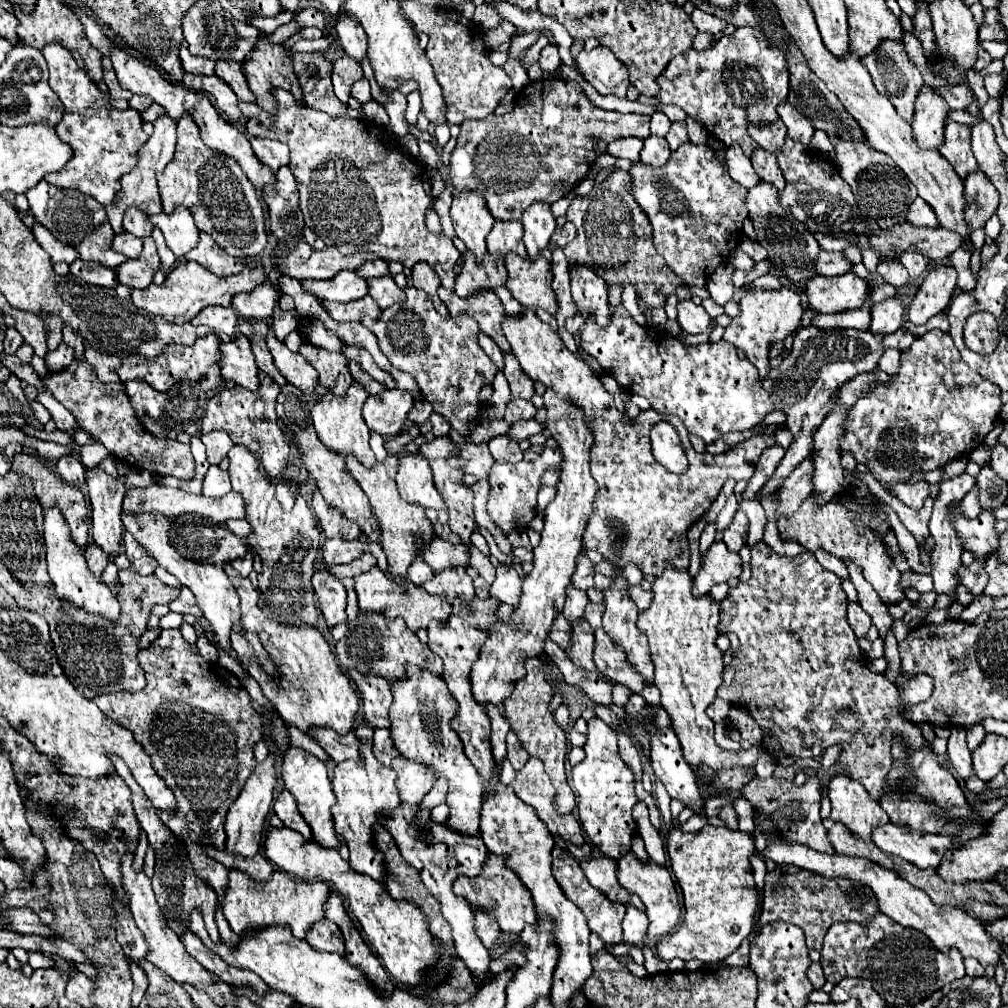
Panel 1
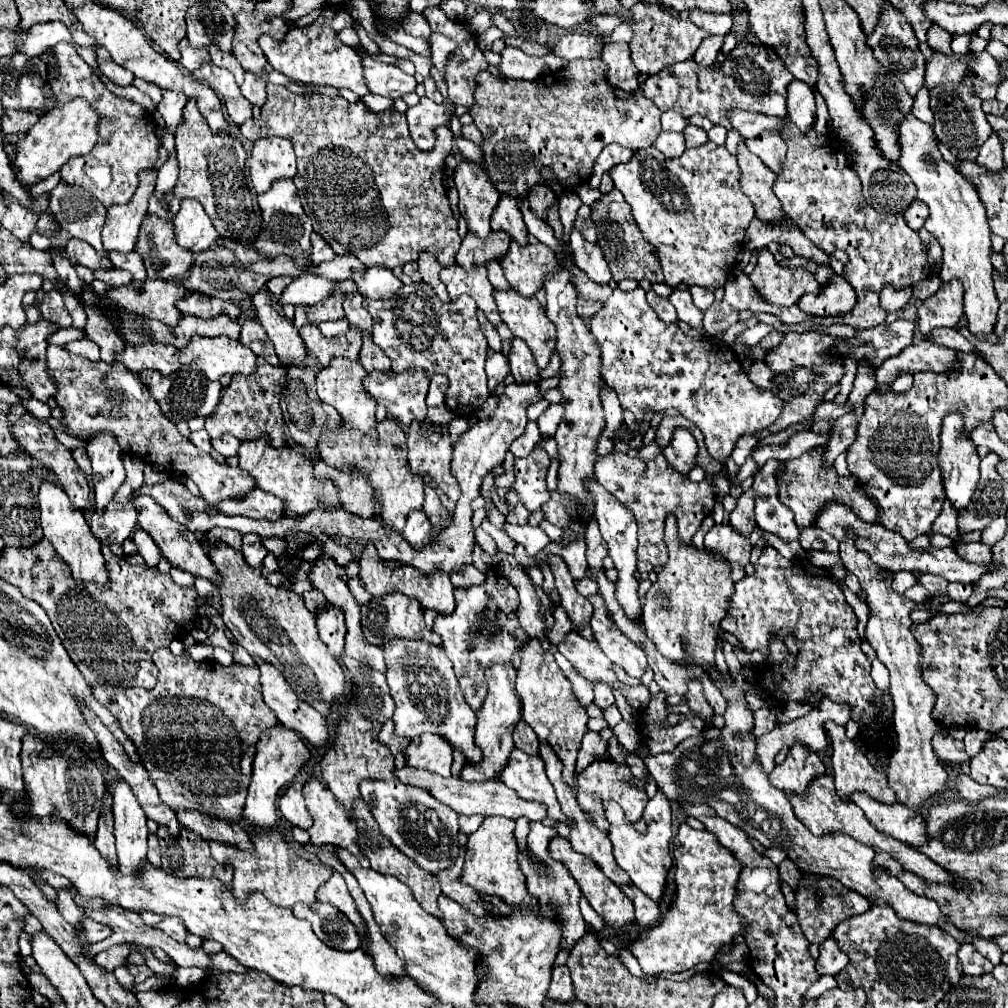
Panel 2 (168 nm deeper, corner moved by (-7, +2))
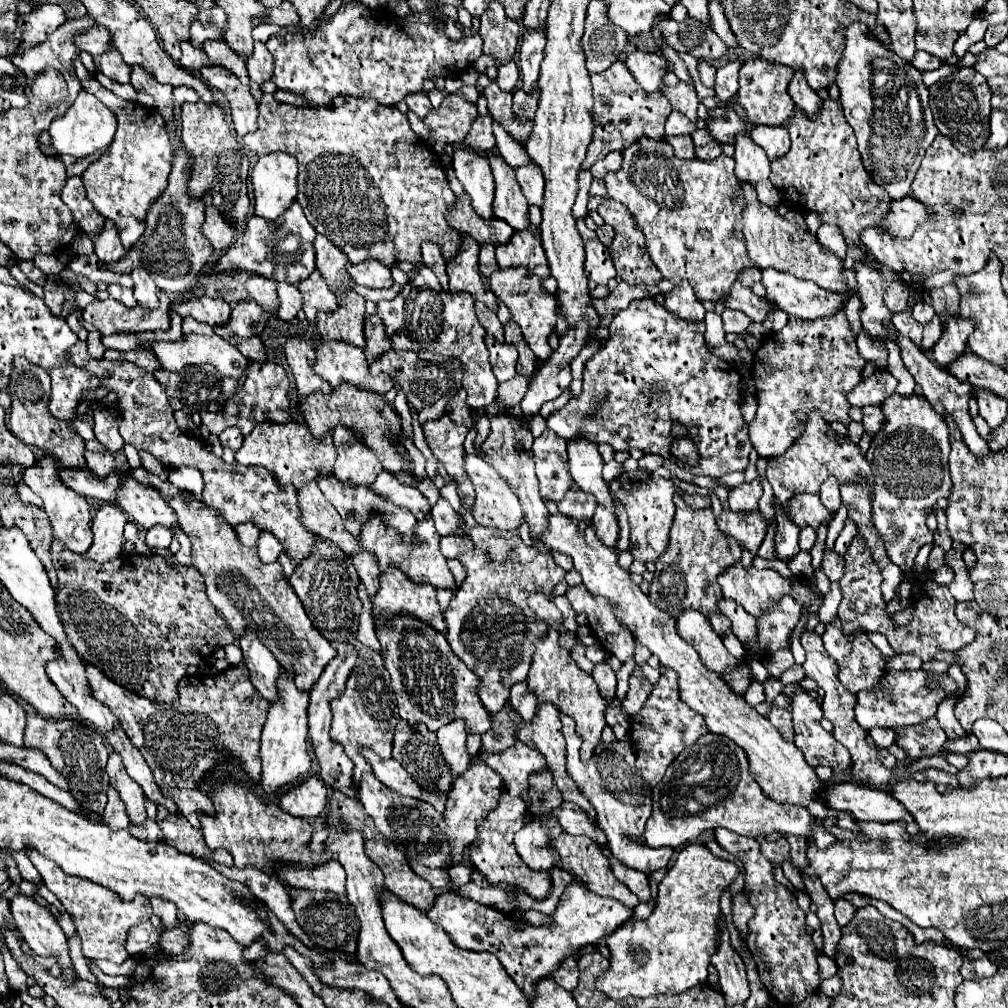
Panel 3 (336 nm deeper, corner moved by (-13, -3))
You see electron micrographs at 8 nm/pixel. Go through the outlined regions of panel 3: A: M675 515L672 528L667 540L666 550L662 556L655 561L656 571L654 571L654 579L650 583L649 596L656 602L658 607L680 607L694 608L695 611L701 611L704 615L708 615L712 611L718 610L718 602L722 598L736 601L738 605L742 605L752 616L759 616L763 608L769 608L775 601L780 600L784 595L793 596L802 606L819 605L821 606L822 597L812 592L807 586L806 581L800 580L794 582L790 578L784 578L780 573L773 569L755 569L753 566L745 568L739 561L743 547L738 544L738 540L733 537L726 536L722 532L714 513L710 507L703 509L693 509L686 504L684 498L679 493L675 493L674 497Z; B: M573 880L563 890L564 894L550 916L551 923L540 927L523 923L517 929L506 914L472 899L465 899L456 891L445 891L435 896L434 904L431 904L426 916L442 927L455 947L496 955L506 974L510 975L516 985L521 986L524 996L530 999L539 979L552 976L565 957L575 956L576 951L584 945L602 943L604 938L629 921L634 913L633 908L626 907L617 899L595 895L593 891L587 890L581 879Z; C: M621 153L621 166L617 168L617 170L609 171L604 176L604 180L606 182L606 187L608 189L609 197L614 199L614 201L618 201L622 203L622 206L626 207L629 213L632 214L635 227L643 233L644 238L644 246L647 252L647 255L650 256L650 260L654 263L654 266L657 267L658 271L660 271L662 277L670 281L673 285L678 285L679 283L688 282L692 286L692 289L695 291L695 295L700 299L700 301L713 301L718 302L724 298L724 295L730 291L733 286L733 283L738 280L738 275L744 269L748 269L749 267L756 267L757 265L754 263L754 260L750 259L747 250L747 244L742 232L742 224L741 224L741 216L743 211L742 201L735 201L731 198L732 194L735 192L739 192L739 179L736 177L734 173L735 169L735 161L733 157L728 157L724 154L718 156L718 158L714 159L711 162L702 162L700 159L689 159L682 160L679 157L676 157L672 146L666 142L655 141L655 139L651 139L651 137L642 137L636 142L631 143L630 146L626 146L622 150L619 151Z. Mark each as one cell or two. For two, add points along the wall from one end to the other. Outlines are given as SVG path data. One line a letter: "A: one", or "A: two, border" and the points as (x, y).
A: two, border (738, 561), (728, 566), (717, 577), (716, 580), (723, 597)
B: one
C: one

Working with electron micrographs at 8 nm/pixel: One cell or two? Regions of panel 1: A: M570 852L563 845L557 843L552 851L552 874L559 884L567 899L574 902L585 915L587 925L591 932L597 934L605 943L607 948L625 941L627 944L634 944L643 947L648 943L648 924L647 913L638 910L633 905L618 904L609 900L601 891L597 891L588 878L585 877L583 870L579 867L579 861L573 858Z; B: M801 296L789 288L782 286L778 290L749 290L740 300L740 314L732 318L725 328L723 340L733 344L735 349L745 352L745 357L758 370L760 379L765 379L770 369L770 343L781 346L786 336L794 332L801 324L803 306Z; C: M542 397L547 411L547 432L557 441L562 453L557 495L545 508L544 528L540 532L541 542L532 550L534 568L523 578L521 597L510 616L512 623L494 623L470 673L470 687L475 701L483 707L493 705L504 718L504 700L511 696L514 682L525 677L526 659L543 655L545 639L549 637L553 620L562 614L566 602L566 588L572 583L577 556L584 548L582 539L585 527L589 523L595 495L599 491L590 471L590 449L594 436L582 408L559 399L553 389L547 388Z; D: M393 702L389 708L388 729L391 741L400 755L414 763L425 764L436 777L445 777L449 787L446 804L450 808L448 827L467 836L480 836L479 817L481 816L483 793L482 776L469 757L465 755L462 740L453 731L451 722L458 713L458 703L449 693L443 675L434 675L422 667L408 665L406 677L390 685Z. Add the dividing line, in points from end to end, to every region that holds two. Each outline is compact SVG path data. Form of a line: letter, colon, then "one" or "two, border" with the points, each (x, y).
A: two, border (626, 905), (621, 921), (623, 940)
B: one
C: one
D: one

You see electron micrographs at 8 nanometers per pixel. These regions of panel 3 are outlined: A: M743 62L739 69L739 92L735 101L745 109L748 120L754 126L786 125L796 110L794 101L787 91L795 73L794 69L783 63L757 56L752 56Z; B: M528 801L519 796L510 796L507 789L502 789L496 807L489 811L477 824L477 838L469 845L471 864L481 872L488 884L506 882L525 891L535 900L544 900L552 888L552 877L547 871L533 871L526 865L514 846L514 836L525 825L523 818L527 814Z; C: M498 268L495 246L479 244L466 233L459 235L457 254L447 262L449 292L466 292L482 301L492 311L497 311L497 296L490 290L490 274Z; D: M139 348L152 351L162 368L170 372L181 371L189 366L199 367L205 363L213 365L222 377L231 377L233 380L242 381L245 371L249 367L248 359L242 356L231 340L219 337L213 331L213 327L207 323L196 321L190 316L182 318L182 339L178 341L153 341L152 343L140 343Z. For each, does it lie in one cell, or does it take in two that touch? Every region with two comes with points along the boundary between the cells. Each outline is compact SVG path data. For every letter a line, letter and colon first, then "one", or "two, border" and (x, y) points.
A: one
B: one
C: two, border (480, 245), (478, 247), (477, 265), (479, 271), (487, 279)
D: one

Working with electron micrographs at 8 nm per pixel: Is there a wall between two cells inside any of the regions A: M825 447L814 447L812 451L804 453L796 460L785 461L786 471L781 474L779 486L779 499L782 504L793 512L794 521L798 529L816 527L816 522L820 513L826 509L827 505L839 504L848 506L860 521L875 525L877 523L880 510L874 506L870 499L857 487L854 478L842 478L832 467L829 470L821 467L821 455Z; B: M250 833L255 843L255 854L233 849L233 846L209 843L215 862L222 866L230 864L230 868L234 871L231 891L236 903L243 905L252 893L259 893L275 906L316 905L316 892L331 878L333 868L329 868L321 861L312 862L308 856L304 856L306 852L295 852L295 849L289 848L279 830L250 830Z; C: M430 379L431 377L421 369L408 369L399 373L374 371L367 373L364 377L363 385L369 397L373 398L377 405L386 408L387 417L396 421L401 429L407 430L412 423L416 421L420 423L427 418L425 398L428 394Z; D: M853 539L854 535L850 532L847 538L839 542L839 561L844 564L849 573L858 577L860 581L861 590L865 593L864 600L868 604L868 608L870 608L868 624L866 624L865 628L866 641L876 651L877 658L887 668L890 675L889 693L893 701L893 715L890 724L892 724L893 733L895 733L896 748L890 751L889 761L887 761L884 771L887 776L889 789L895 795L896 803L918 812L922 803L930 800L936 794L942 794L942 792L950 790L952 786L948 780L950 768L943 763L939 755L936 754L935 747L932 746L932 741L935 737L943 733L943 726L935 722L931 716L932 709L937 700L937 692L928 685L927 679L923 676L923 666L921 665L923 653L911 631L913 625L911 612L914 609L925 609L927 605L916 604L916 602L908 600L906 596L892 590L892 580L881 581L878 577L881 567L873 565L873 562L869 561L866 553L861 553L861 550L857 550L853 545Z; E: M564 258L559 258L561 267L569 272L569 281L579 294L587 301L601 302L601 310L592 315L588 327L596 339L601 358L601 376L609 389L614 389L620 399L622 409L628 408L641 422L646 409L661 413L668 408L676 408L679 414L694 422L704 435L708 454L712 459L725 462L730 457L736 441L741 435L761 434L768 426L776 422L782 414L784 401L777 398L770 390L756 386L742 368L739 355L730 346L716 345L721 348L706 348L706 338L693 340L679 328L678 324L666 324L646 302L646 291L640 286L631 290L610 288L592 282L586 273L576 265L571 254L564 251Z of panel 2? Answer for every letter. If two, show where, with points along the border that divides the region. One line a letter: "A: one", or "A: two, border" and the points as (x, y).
A: one
B: one
C: one
D: one
E: one

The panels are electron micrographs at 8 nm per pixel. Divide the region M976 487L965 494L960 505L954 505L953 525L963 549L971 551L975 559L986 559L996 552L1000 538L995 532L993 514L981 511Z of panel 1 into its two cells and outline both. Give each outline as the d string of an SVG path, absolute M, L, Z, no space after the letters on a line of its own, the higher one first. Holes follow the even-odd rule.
M976 487L972 488L970 492L965 494L965 498L960 502L958 513L965 517L967 520L977 519L982 511L979 504L979 492Z
M954 505L953 525L956 528L959 542L963 549L971 551L975 559L986 559L988 555L996 552L1000 538L995 532L995 522L993 514L989 511L982 511L977 519L965 519L958 513L960 505Z

